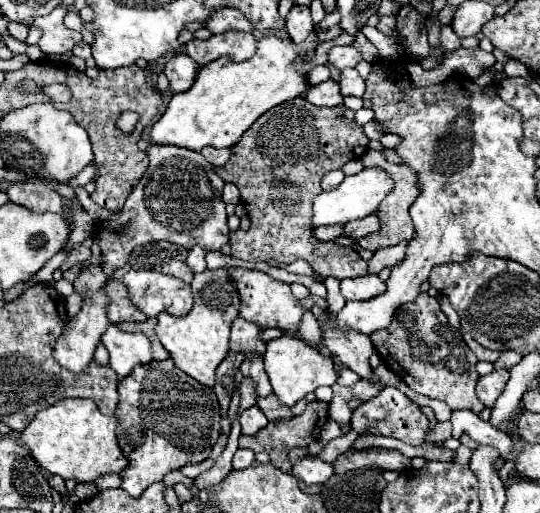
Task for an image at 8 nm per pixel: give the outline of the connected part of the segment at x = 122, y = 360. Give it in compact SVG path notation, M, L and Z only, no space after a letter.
M110 324L102 334L102 344L110 352L110 368L120 378L126 378L136 364L148 364L152 360L150 340L144 334L128 334Z

